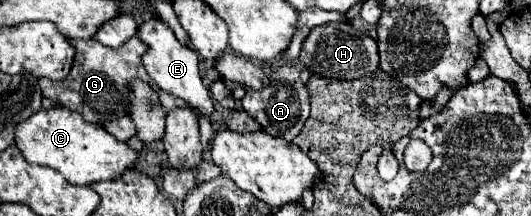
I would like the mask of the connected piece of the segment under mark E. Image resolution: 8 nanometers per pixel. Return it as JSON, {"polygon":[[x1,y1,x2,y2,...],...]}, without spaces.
{"polygon":[[148,20,138,28,138,38,148,44,148,52,144,54,142,62,146,66,148,76,158,84,160,90,178,96,182,100,188,102,188,106,192,108,192,112,202,118,202,116,212,116,214,114,214,104,210,98,210,92,206,90,206,86,202,84,202,78,198,74,198,56,190,46,184,46,178,42,178,38,174,36,172,28,166,26,162,20]]}

